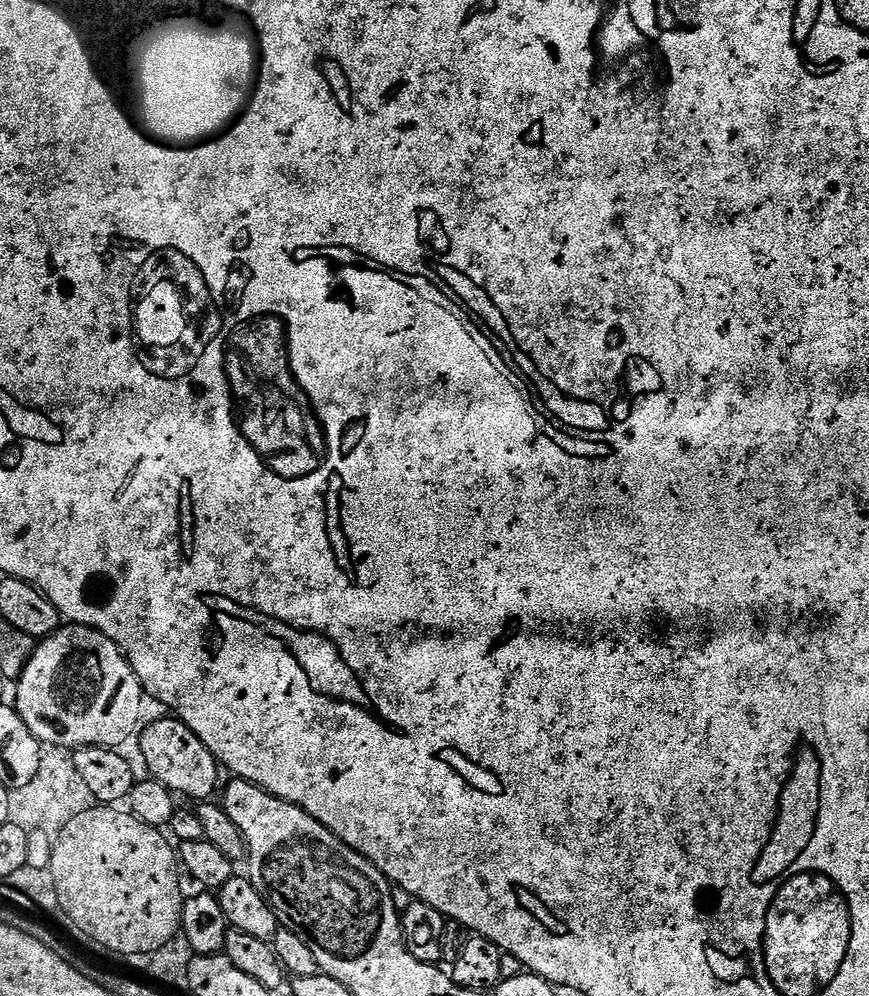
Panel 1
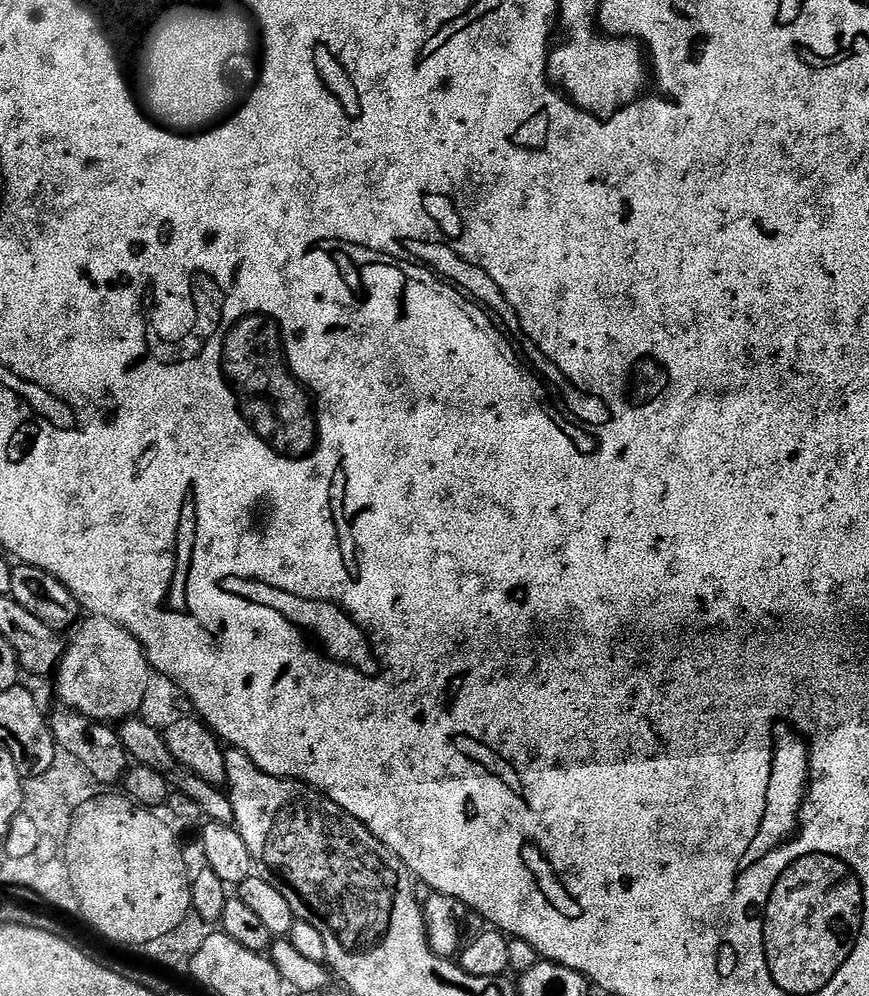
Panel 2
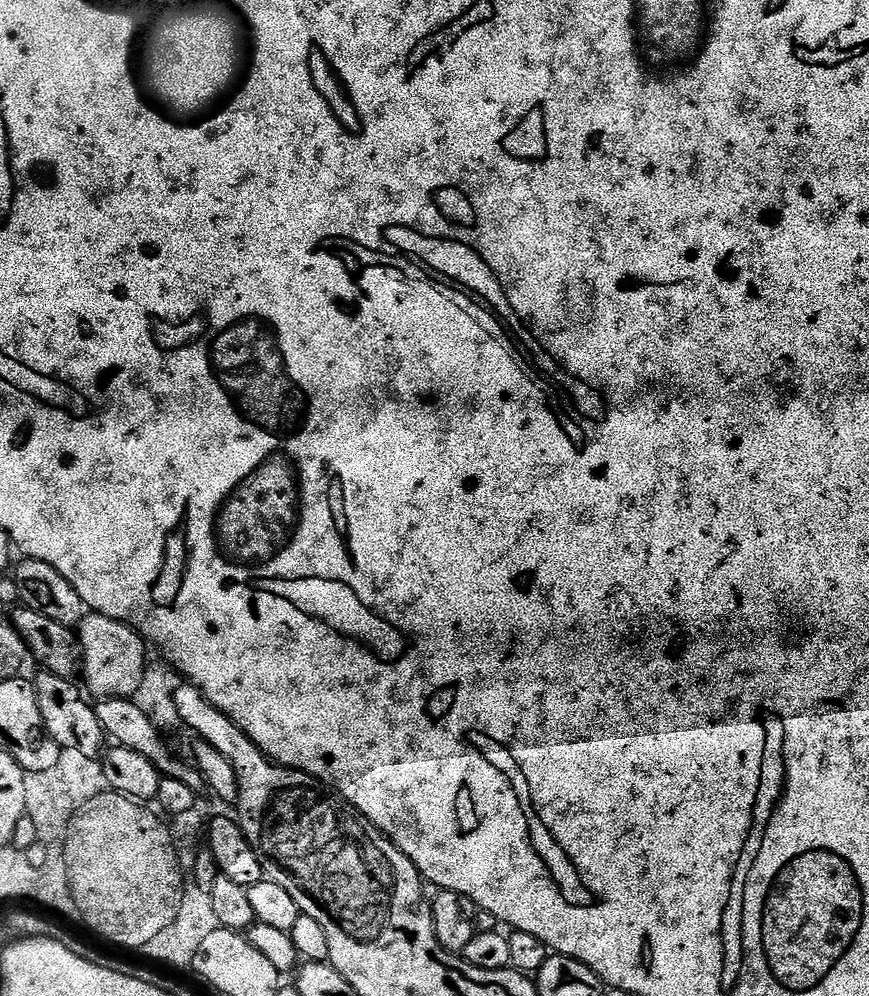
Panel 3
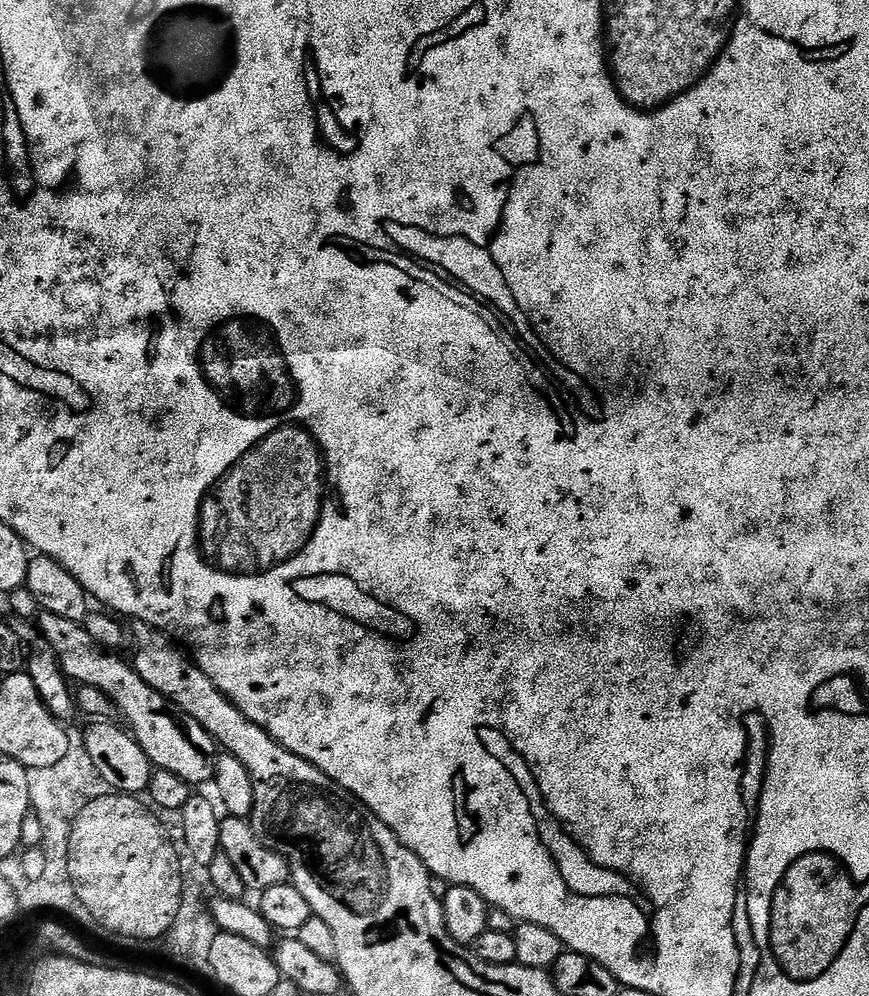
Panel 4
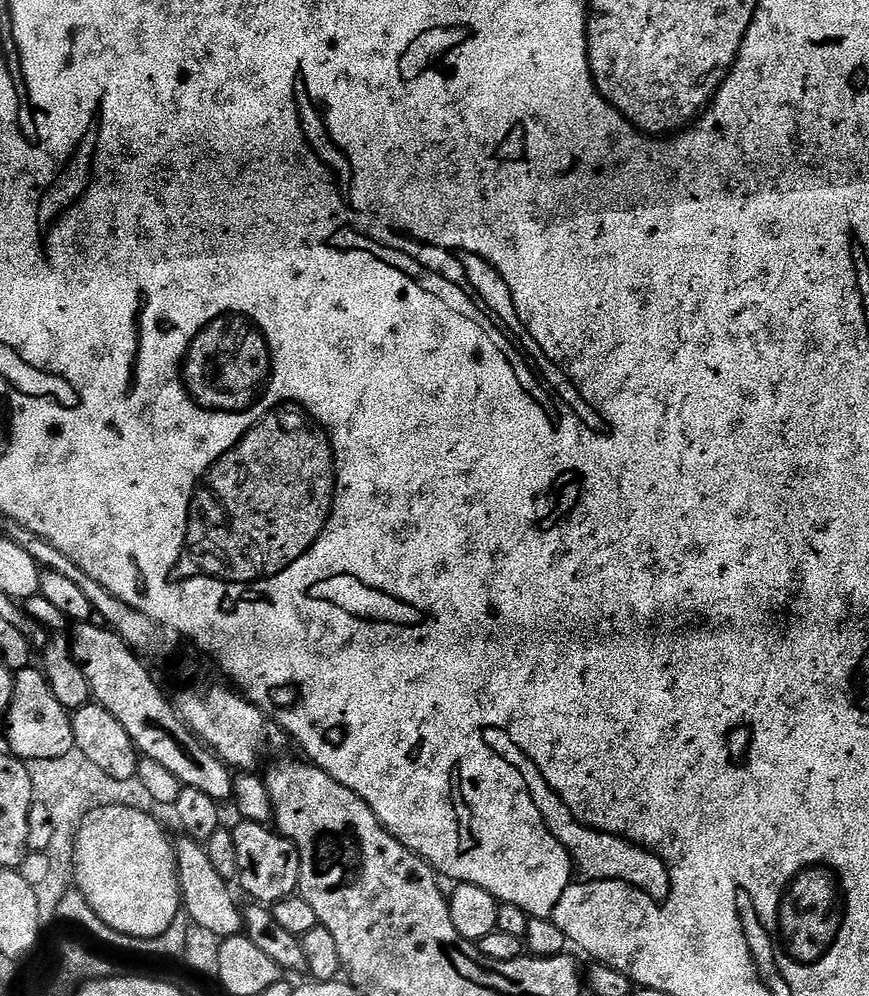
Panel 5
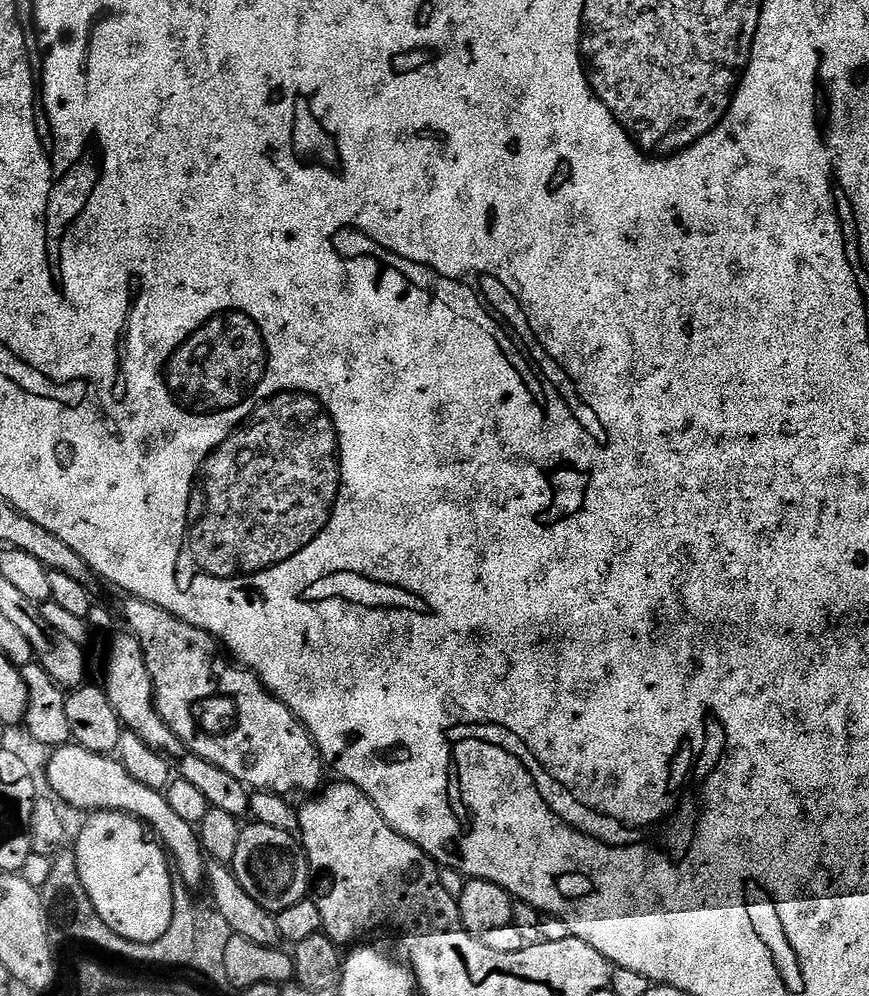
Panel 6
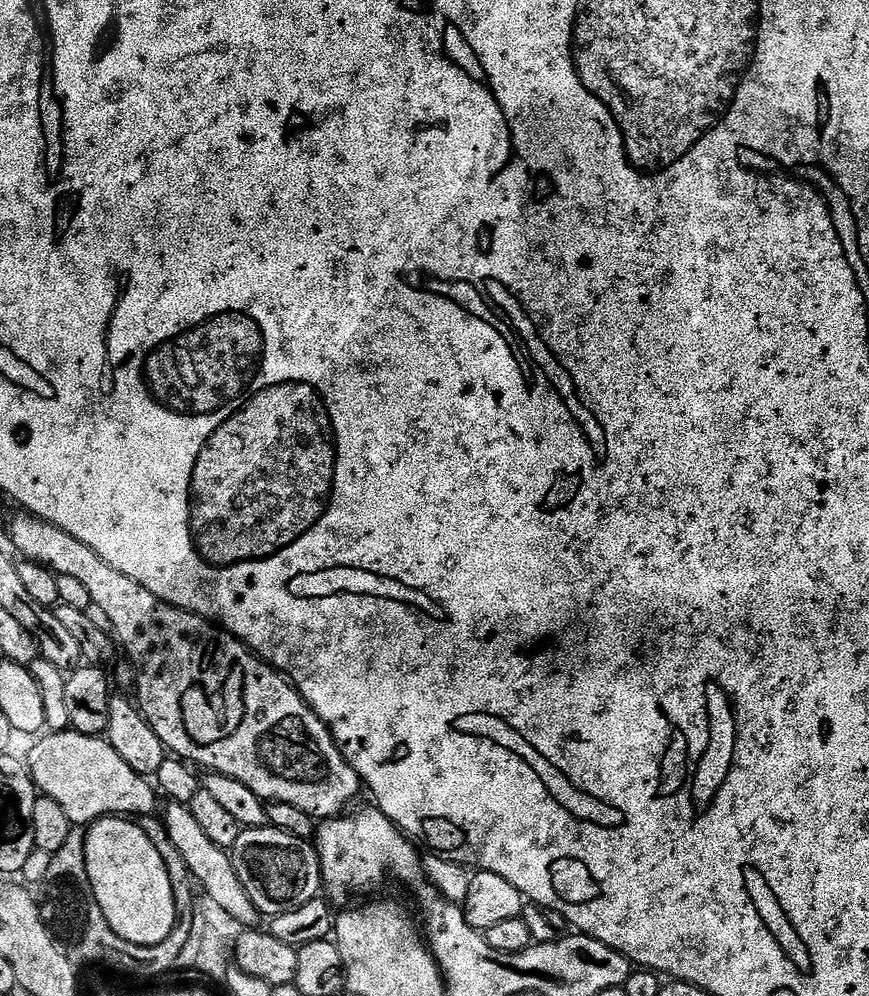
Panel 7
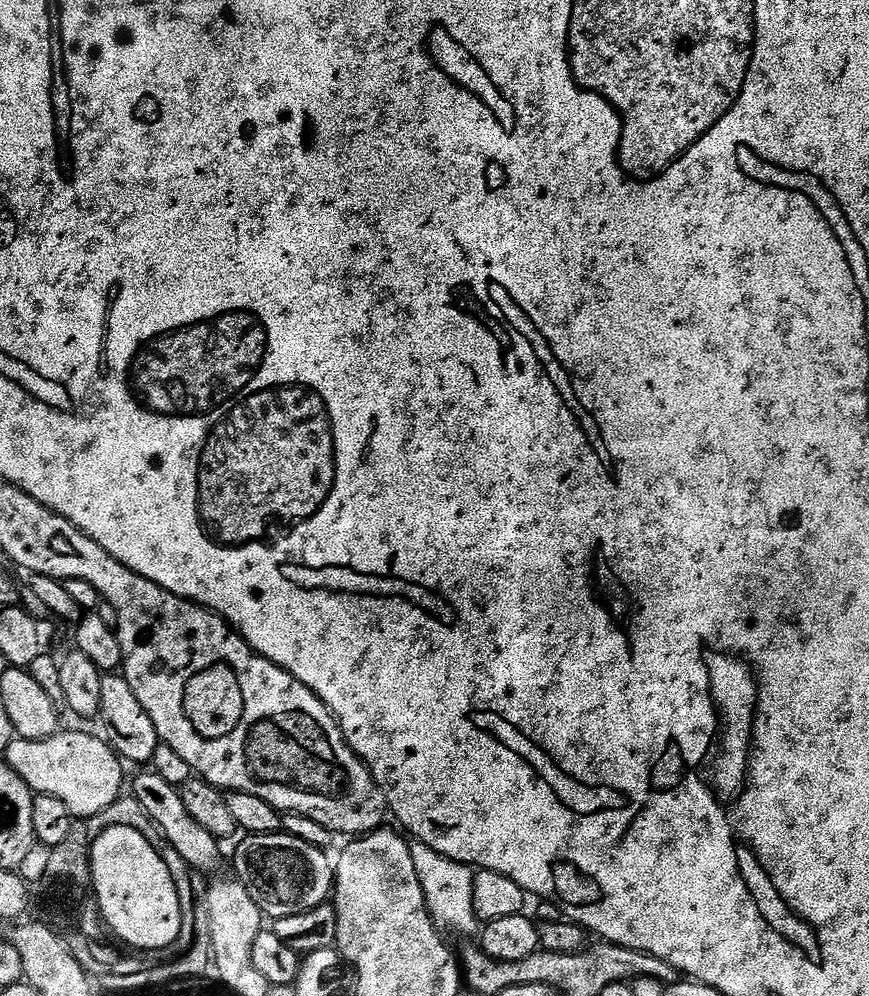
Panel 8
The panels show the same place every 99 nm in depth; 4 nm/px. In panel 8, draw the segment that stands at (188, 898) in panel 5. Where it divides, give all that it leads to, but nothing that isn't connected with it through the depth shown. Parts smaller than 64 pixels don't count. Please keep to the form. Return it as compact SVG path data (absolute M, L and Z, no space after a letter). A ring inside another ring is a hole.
M59 731L46 740L15 737L4 760L37 795L55 796L65 802L73 819L87 820L112 805L123 793L123 763L110 744L99 735Z

